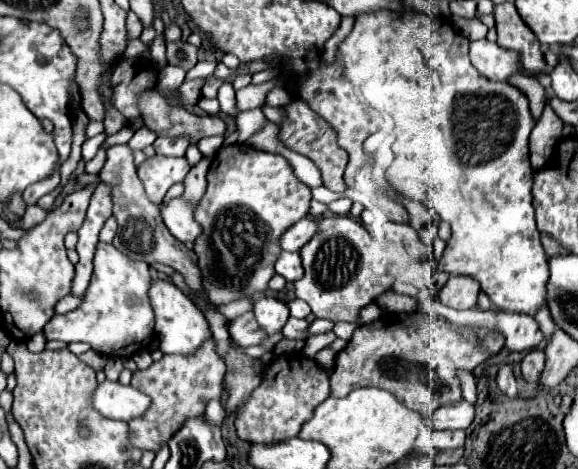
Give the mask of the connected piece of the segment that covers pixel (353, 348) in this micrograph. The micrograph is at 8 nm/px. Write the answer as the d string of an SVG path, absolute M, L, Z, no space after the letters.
M424 312L382 316L376 322L358 326L346 348L336 354L334 370L330 372L330 396L340 398L364 386L382 388L392 392L406 408L418 412L426 426L432 426L432 414L440 406L462 400L458 372L472 372L504 348L504 336L500 332L494 334L492 330L482 328L472 330L480 340L478 344L456 334L450 322L430 318Z

